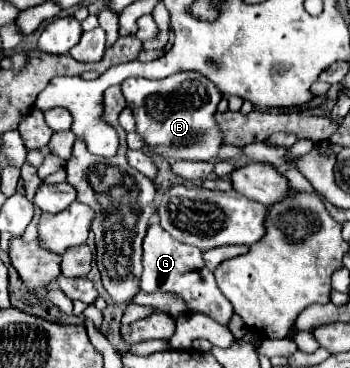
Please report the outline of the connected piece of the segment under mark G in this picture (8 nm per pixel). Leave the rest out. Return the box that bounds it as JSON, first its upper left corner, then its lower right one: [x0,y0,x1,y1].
[141,223,233,325]

